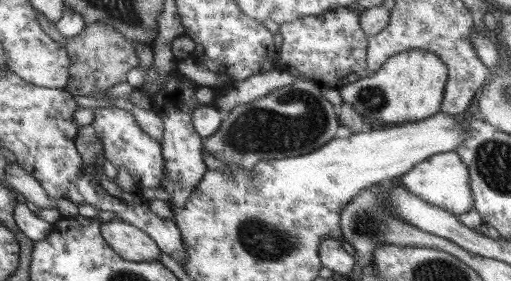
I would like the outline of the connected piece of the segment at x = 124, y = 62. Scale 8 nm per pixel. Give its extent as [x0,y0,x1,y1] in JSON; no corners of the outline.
[64,23,140,95]

